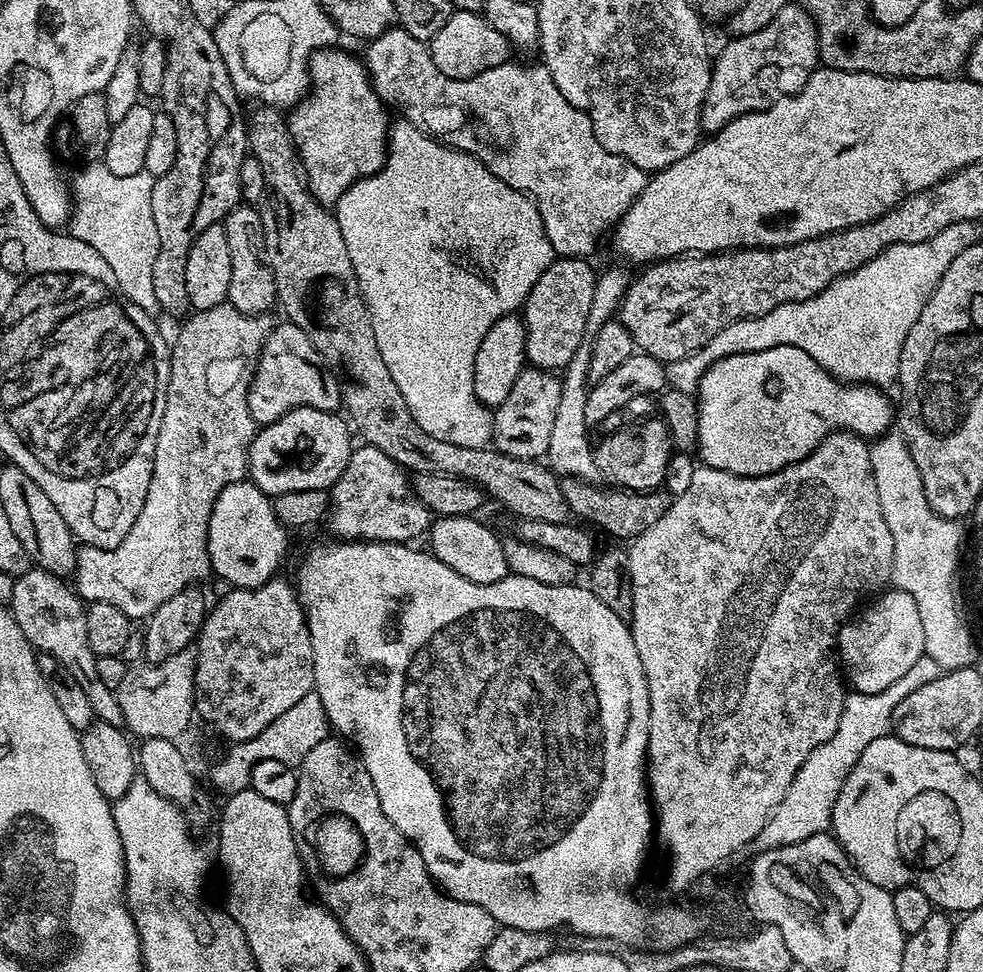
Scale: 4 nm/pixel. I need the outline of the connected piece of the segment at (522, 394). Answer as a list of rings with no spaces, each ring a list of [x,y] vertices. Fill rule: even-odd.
[[[525,367],[509,396],[493,411],[492,442],[496,450],[523,460],[541,459],[549,448],[560,397],[561,379],[553,371]]]

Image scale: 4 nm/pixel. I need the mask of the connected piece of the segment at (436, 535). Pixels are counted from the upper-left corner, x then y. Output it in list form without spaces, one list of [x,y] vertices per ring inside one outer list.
[[[444,516],[435,519],[431,528],[426,533],[426,541],[432,547],[431,555],[446,566],[459,574],[460,577],[472,581],[476,585],[489,585],[498,582],[509,575],[508,563],[505,560],[505,550],[503,539],[499,539],[495,532],[490,530],[484,523],[476,520],[477,517],[466,516]]]

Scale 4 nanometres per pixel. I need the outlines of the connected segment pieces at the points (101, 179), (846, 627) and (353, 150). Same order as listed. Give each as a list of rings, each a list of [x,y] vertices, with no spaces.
[[[92,162],[76,177],[71,177],[72,219],[70,234],[86,246],[94,246],[102,254],[106,266],[118,278],[118,286],[134,306],[155,313],[159,309],[157,295],[154,294],[153,269],[158,255],[158,231],[154,226],[151,191],[157,177],[143,171],[130,174],[130,178],[118,178],[110,174],[103,162]]]
[[[893,587],[892,592],[888,591],[881,591],[864,613],[861,611],[841,624],[838,633],[838,660],[843,675],[847,683],[862,694],[884,691],[886,686],[893,685],[914,666],[918,658],[925,656],[922,619],[917,603],[901,588]]]
[[[340,46],[317,48],[313,52],[308,60],[308,79],[310,91],[306,98],[301,99],[287,113],[288,133],[292,135],[296,153],[300,155],[300,167],[306,177],[309,192],[319,204],[332,206],[356,181],[373,176],[384,167],[390,139],[389,109],[374,90],[365,61],[343,52]]]

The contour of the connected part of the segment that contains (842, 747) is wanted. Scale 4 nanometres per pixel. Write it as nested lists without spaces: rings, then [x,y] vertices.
[[[845,696],[838,730],[834,730],[822,746],[810,750],[806,762],[798,766],[798,774],[794,774],[794,782],[790,782],[782,802],[774,806],[770,818],[766,818],[766,826],[762,826],[756,835],[755,847],[761,852],[768,852],[771,848],[794,846],[794,842],[828,832],[832,826],[834,802],[838,802],[838,794],[842,794],[842,786],[846,786],[850,770],[854,770],[858,758],[862,758],[862,750],[866,750],[874,738],[882,738],[891,732],[892,716],[852,716],[852,700]]]

